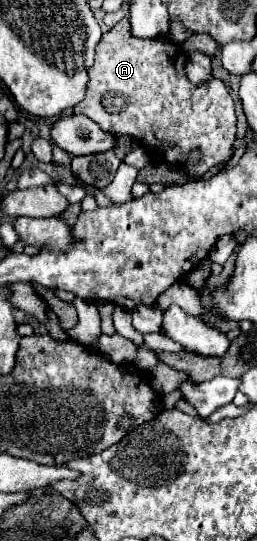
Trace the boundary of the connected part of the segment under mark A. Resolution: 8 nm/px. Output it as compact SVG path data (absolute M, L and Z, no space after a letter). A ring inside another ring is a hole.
M124 18L106 34L102 34L96 46L94 64L88 70L90 82L86 98L78 106L74 106L74 112L92 118L104 132L116 136L128 134L136 138L150 152L152 158L178 168L188 178L200 178L212 166L224 164L232 158L236 140L236 114L234 100L228 94L224 82L218 78L210 78L206 84L192 84L186 76L186 62L188 54L166 36L152 40L132 36L132 26L128 24L128 18ZM192 150L200 150L200 160L194 168L186 168L186 158Z

